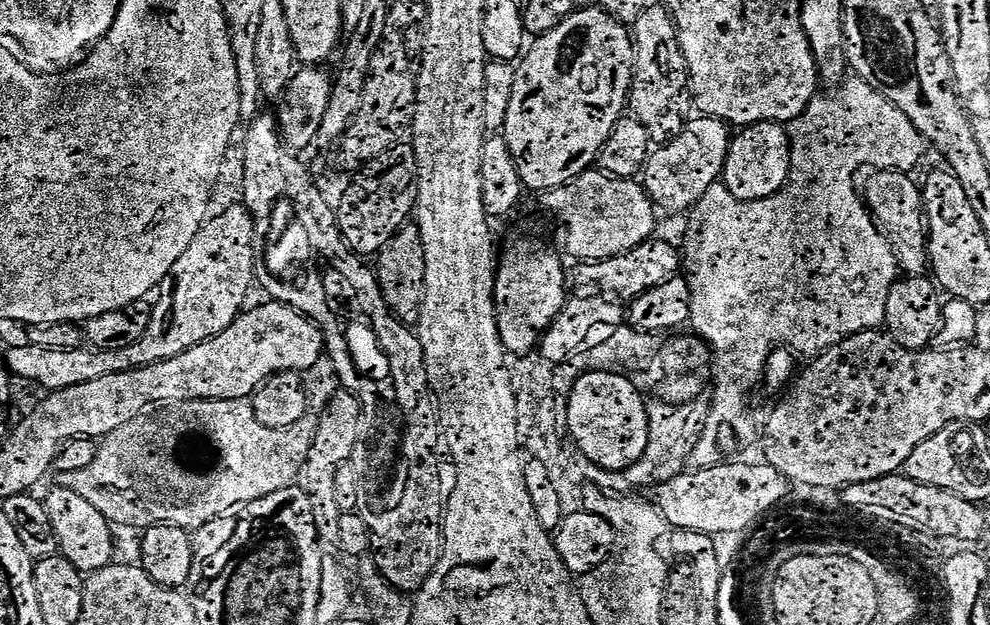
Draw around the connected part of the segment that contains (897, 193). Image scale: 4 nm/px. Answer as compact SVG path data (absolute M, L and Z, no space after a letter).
M876 170L871 173L868 185L862 191L866 207L872 213L872 221L884 235L884 241L891 248L897 269L904 274L916 274L929 263L928 233L924 214L924 198L919 183L911 180L904 170Z

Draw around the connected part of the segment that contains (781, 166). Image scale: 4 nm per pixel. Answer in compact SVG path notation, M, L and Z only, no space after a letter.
M750 124L731 137L722 183L736 200L765 200L781 192L792 169L792 145L782 124Z

